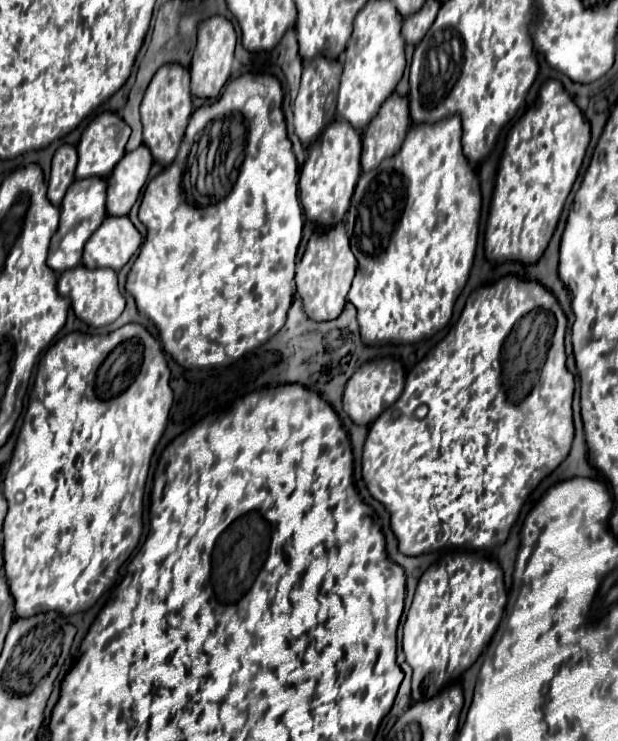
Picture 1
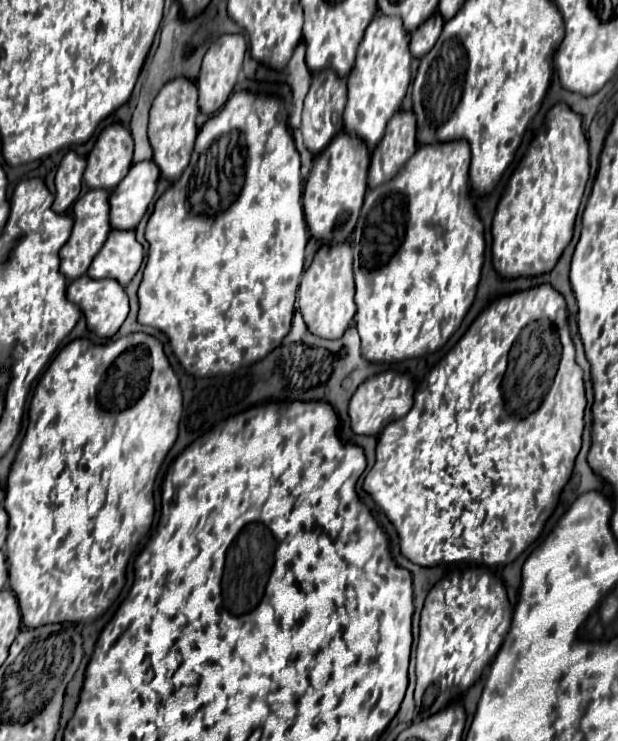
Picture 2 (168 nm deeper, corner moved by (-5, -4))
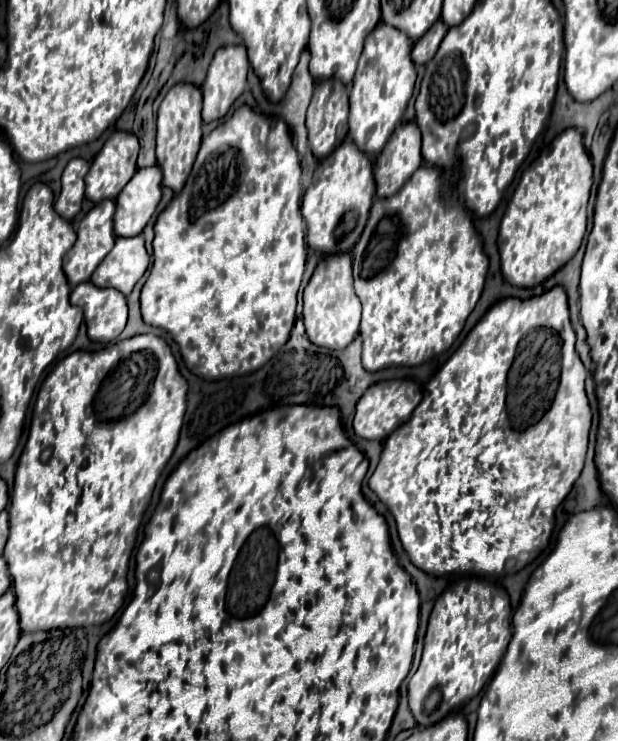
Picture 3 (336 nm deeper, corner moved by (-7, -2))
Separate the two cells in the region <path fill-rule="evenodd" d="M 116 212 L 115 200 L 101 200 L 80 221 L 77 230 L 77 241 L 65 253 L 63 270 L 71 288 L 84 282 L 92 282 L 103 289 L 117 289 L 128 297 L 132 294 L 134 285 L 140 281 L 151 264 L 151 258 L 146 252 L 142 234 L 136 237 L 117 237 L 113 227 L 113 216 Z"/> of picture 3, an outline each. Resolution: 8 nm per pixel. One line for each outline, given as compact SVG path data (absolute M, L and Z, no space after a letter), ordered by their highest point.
M101 200L101 203L95 204L93 209L80 221L77 230L77 241L73 247L65 253L63 260L63 270L71 288L80 285L80 283L90 281L92 274L100 263L107 258L112 247L115 246L116 232L113 227L113 216L116 212L115 200Z
M142 234L136 237L117 237L107 258L100 263L90 282L103 289L117 289L128 297L151 264Z

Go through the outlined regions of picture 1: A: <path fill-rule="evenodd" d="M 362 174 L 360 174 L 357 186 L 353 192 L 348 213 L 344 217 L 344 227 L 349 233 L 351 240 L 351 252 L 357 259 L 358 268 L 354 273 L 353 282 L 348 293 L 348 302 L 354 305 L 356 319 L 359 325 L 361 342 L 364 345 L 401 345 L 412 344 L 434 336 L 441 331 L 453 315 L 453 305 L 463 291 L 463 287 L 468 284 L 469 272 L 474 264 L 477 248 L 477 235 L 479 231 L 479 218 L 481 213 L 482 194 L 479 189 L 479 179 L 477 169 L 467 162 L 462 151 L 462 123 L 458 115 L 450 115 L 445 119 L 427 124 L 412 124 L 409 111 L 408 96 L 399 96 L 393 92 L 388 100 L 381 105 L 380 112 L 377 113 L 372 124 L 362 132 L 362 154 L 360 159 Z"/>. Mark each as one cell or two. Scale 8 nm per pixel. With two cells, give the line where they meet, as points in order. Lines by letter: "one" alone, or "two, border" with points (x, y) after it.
A: two, border (412, 124), (404, 136), (402, 145), (394, 154), (384, 158), (374, 168), (362, 173)

